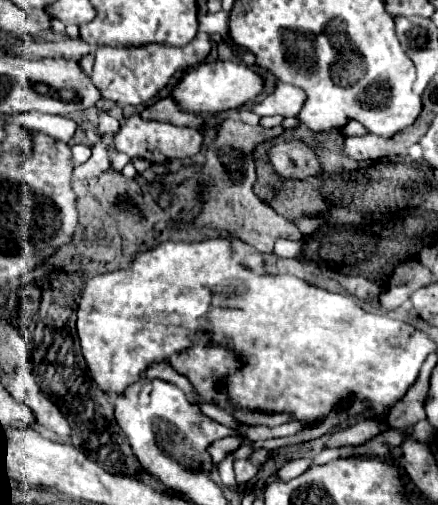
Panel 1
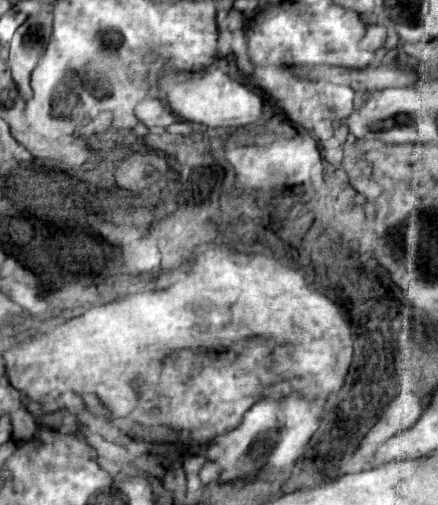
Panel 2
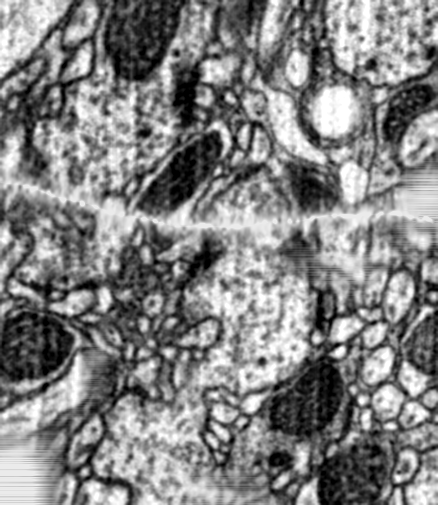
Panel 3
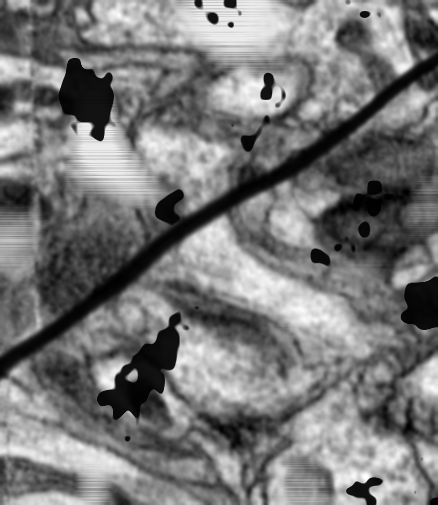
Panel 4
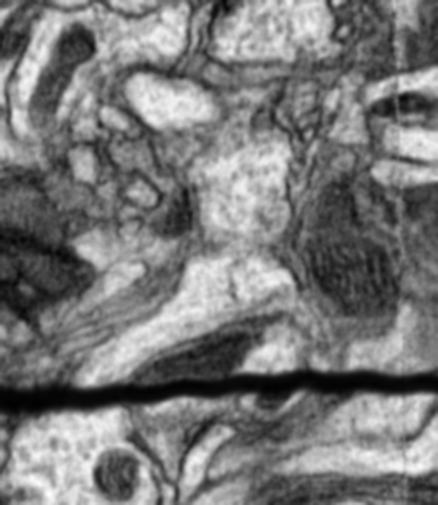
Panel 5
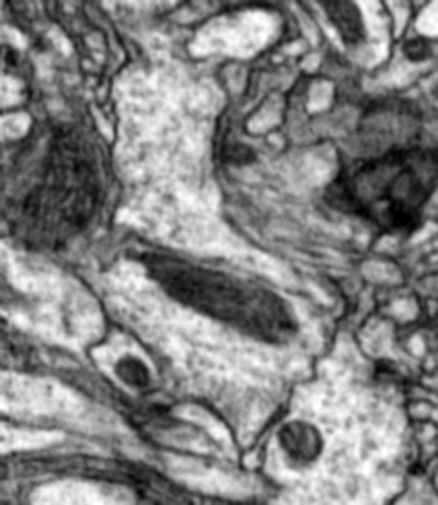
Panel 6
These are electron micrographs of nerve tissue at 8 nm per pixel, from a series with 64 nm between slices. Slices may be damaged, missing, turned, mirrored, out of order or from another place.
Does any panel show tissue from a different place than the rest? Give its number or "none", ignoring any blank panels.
3

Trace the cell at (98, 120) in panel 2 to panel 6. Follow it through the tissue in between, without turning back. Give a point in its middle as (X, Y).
(309, 28)

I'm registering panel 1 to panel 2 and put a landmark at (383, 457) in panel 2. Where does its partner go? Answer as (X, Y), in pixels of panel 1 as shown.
(40, 426)

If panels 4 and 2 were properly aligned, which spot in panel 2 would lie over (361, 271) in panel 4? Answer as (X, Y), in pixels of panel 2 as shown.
(64, 291)

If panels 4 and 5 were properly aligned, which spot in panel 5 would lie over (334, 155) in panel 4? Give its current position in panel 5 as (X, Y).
(79, 207)

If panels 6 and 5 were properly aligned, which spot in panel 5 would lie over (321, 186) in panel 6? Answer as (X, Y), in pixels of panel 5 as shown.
(84, 262)

